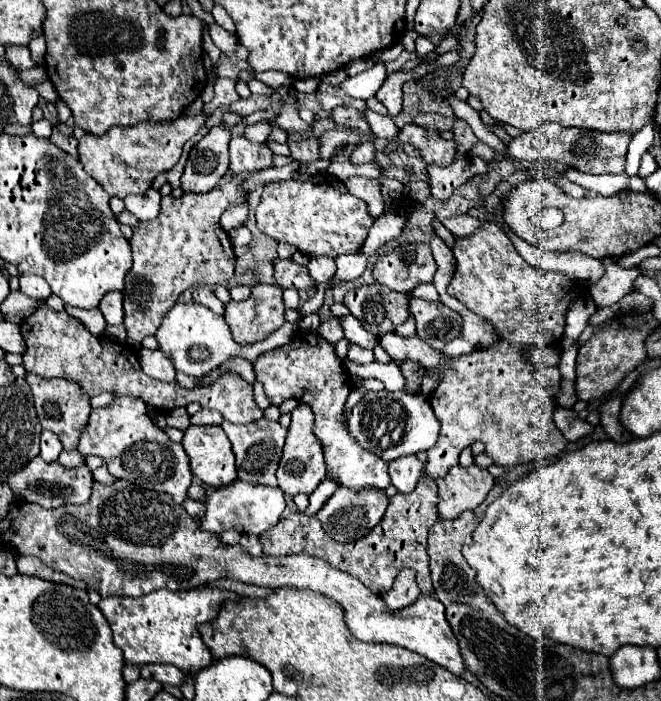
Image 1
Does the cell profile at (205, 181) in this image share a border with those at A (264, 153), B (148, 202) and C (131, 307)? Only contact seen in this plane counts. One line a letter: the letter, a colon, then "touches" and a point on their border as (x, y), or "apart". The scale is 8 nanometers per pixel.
A: touches (228, 155)
B: apart
C: touches (200, 192)

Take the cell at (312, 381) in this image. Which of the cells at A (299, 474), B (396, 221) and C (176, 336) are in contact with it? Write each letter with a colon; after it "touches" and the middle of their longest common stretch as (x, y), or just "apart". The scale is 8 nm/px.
A: touches (316, 436)
B: apart
C: touches (276, 346)

